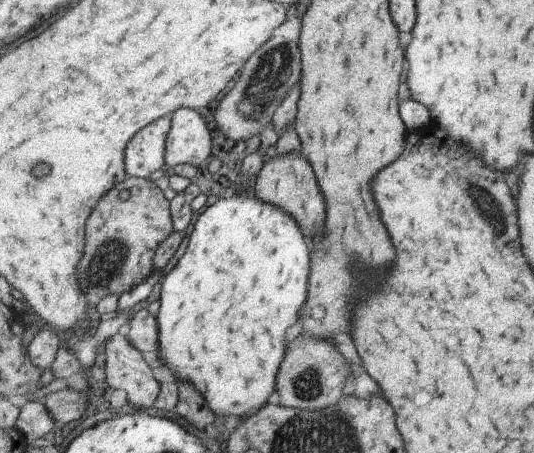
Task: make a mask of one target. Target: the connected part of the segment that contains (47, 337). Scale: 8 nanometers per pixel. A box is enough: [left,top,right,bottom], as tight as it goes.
[29,326,62,371]

